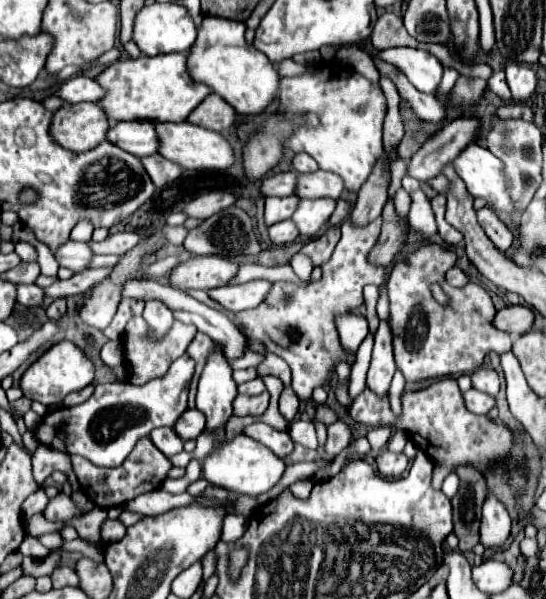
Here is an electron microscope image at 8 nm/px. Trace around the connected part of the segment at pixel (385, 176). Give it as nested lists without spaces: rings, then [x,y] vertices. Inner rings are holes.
[[[396,148],[390,152],[382,152],[380,160],[376,162],[376,168],[372,170],[372,176],[362,184],[358,192],[358,202],[350,214],[350,220],[354,224],[368,224],[374,218],[378,218],[384,210],[384,204],[388,200],[388,184],[390,184],[390,174],[388,168],[398,160]]]

